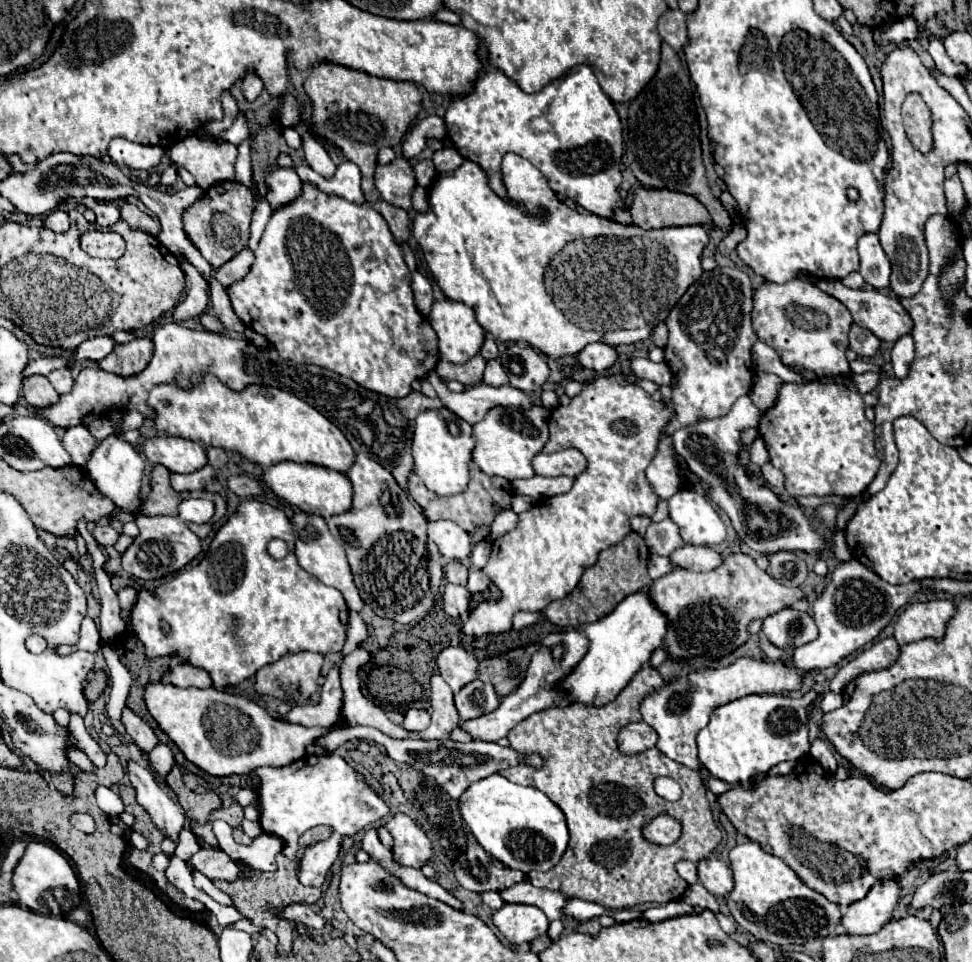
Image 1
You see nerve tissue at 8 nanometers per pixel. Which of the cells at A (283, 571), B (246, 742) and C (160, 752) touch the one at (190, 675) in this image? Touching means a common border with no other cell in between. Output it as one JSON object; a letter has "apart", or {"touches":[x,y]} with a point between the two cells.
{"A":{"touches":[202,669]},"B":{"touches":[186,687]},"C":"apart"}

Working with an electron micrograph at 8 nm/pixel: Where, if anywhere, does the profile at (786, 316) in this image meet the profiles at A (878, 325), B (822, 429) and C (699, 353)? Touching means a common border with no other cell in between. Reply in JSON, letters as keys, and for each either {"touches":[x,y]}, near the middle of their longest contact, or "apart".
{"A":{"touches":[836,299]},"B":{"touches":[833,375]},"C":{"touches":[751,317]}}

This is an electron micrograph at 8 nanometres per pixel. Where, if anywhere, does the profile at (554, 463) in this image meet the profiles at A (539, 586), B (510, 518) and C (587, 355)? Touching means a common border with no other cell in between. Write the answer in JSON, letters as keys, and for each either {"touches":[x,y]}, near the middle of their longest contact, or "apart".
{"A":{"touches":[570,447]},"B":"apart","C":"apart"}

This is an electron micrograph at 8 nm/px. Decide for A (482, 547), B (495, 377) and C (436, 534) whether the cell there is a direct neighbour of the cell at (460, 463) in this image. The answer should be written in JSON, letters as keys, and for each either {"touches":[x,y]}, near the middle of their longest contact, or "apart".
{"A":"apart","B":"apart","C":"apart"}

